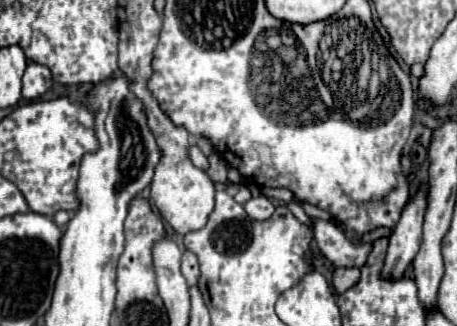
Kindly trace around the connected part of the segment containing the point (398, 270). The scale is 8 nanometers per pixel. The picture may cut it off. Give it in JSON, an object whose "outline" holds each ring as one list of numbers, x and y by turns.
{"outline":[[427,191,417,193,415,199,405,205,397,227,393,229,393,235,389,237,383,277,401,279,407,267,411,265,421,245,421,227,423,227,425,207,427,207]]}

